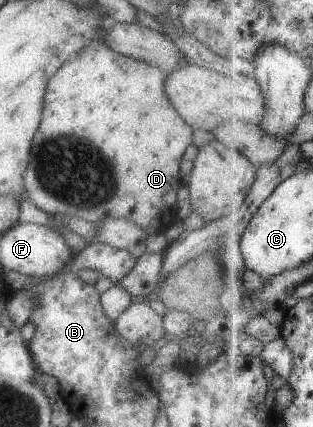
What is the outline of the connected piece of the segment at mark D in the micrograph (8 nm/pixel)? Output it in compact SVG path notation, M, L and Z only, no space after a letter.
M91 43L85 49L79 50L72 55L72 60L65 62L47 80L46 92L44 93L44 110L42 110L42 122L34 133L30 145L28 164L23 172L23 185L32 201L32 204L48 215L68 214L77 216L88 222L100 222L104 217L127 218L137 224L149 235L162 233L167 226L174 223L180 216L177 206L177 190L182 185L178 179L178 165L184 149L191 144L192 129L184 122L178 113L172 108L163 91L163 80L168 72L157 66L122 56L104 43Z

